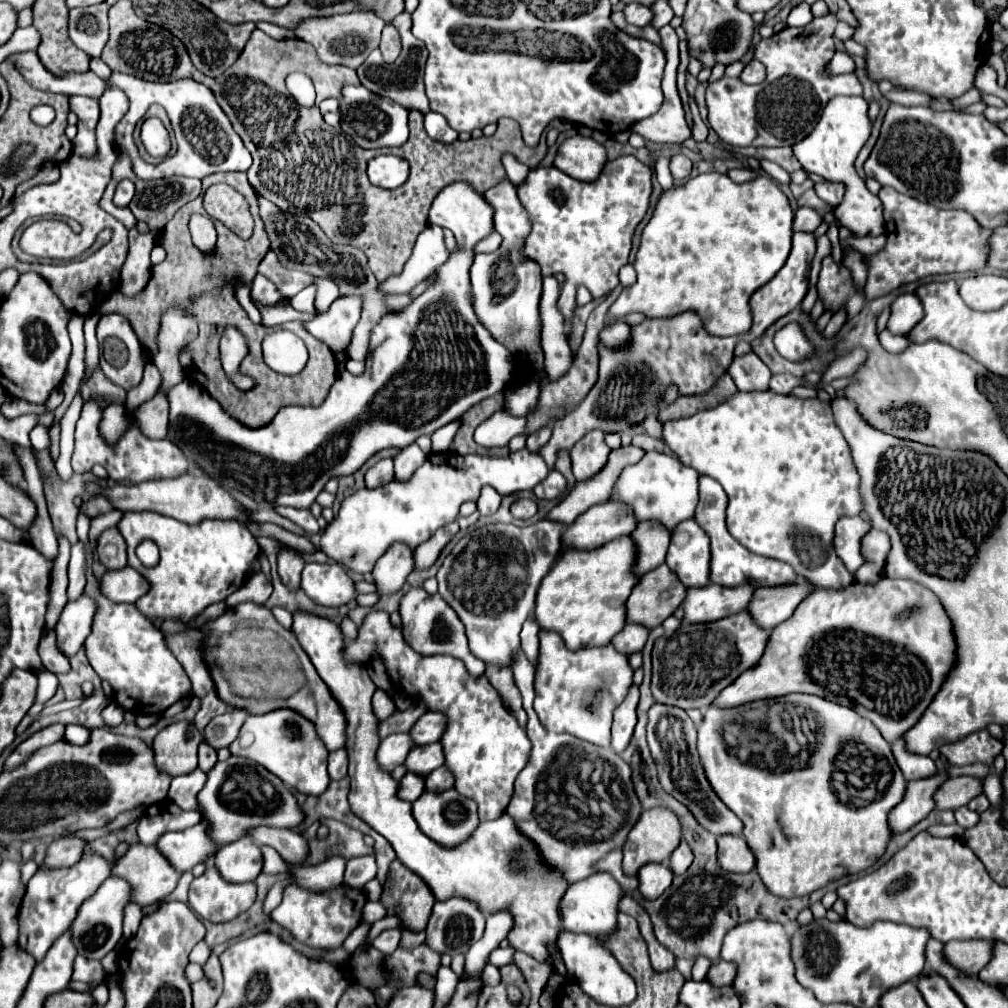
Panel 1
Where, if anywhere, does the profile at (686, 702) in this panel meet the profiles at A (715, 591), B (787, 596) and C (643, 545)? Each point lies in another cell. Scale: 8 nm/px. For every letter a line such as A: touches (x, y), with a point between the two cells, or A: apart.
A: touches (714, 620)
B: touches (756, 621)
C: apart

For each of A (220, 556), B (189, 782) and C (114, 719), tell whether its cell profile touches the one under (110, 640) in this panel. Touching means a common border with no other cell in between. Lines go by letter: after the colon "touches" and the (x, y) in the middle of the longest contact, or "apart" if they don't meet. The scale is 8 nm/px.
A: touches (144, 613)
B: apart
C: touches (118, 704)

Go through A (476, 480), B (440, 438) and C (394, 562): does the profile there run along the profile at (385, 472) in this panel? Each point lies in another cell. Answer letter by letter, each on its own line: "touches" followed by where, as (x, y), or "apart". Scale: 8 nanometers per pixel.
A: touches (380, 486)
B: apart
C: apart

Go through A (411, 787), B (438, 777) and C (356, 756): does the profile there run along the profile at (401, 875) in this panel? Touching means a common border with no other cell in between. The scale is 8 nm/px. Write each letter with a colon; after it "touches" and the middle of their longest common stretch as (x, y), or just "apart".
A: apart
B: apart
C: touches (418, 876)

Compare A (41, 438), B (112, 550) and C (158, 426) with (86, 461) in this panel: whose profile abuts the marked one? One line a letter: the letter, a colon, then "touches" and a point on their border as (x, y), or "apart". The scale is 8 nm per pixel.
A: apart
B: apart
C: touches (142, 431)

